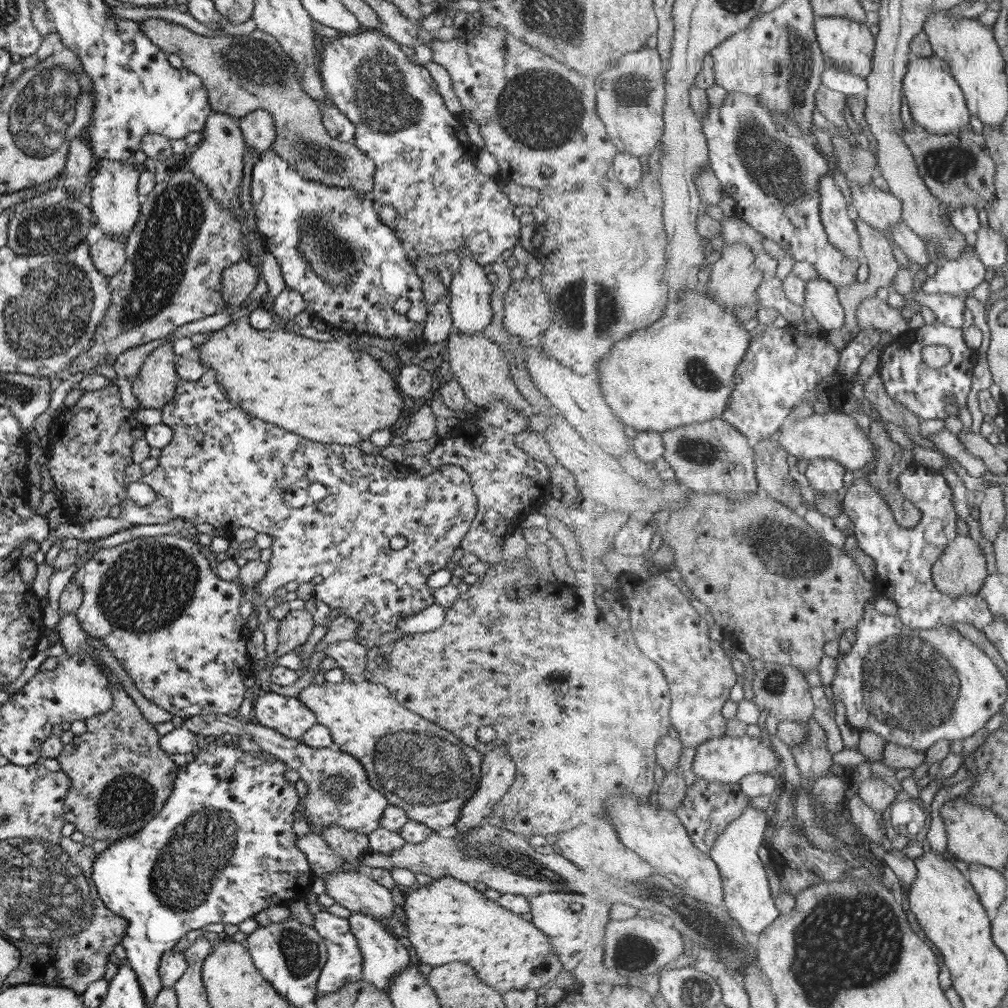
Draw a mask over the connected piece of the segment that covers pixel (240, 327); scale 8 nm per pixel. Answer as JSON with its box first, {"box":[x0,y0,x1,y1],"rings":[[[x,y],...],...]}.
{"box":[193,315,403,445],"rings":[[[243,315],[235,323],[228,323],[223,328],[211,331],[205,337],[205,342],[200,344],[198,348],[193,350],[198,357],[200,364],[206,364],[214,372],[216,383],[220,386],[221,390],[225,390],[225,397],[229,403],[233,403],[241,410],[248,412],[251,416],[263,420],[263,422],[269,422],[269,424],[275,424],[277,428],[283,428],[287,432],[293,432],[301,438],[311,440],[313,442],[320,442],[325,444],[338,444],[338,445],[357,445],[362,440],[368,439],[369,434],[374,430],[381,428],[389,428],[391,424],[399,418],[401,414],[401,407],[403,406],[403,400],[399,398],[397,392],[395,392],[396,380],[392,378],[394,375],[384,370],[379,363],[371,357],[371,353],[365,350],[350,350],[347,345],[347,339],[338,341],[317,341],[309,339],[303,335],[291,331],[284,331],[283,329],[269,331],[254,329],[248,323],[248,317]]]}

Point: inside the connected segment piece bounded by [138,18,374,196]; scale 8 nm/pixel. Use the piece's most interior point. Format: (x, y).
(240, 74)

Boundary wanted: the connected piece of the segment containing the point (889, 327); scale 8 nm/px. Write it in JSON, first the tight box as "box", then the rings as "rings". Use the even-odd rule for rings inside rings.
{"box":[857,296,910,338],"rings":[[[870,296],[857,308],[859,328],[876,328],[887,331],[892,338],[897,338],[909,331],[910,324],[903,318],[901,308],[892,308],[886,301]]]}

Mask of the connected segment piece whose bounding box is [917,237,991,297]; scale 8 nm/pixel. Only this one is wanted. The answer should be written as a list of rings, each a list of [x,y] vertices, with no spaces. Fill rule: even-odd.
[[[969,237],[967,249],[963,251],[963,257],[957,260],[945,261],[932,277],[928,277],[923,283],[921,289],[917,291],[925,291],[933,294],[956,294],[957,296],[974,296],[975,289],[985,280],[988,280],[991,274],[988,272],[983,261],[977,255],[975,243],[976,237]]]

